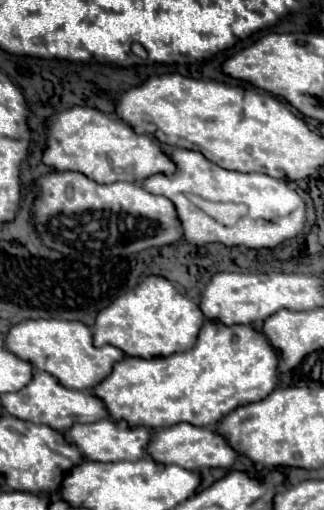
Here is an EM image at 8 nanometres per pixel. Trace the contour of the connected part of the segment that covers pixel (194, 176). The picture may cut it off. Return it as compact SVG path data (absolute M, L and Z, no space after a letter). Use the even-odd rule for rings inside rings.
M168 146L166 148L166 154L170 154L170 158L174 160L174 164L178 166L178 172L174 176L164 176L164 174L156 174L156 176L150 176L144 180L144 188L152 194L160 194L160 196L166 196L168 200L172 200L176 204L176 210L178 210L178 218L182 222L182 228L184 228L184 238L190 242L190 244L196 244L196 246L202 246L202 244L210 244L210 242L218 242L218 244L224 244L224 246L242 246L246 244L248 248L274 248L278 244L282 244L284 240L290 240L294 236L298 236L306 224L306 204L302 200L302 196L288 186L286 180L276 180L268 174L244 174L244 172L236 172L236 170L226 170L226 168L220 168L218 164L206 160L200 152L194 152L194 150L184 150L184 148L174 148L174 146ZM186 194L198 194L206 200L220 200L220 202L242 202L248 206L248 216L244 216L238 226L224 226L220 222L216 222L214 218L210 218L206 212L202 212L196 204L192 204L188 200Z

